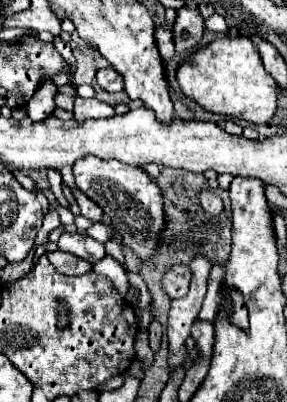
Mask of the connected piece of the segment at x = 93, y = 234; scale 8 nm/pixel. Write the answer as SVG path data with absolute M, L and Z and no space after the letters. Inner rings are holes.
M100 220L100 222L96 222L96 224L92 224L90 228L88 228L88 232L86 232L90 238L94 238L94 240L98 240L98 242L102 242L102 244L106 244L108 240L114 240L114 236L110 234L110 226L108 226L108 222L106 220Z

